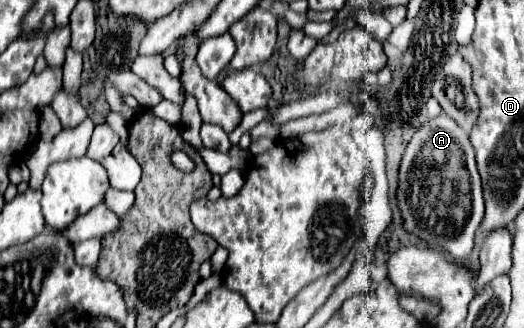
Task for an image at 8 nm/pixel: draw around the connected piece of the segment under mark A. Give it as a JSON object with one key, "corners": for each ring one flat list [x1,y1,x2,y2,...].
{"corners":[[446,114,428,120,418,128,418,132,408,142,400,168,398,168,398,190,396,190,398,208,404,220,404,230,416,234,418,238,426,240,432,248,442,248,450,252,452,258,462,260,474,248,474,236,484,216,484,198,482,198,482,184,480,174,474,162,474,148,468,140,468,134]]}

